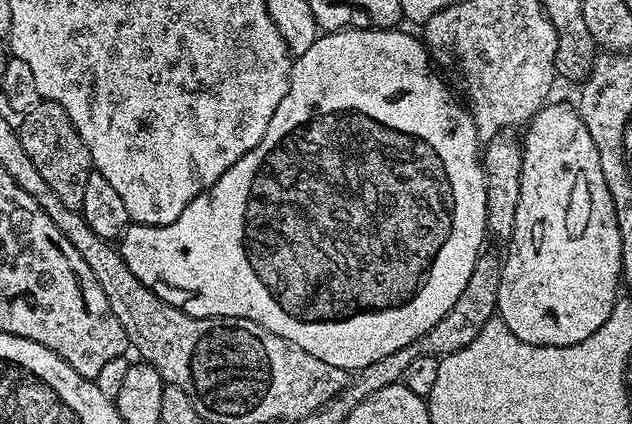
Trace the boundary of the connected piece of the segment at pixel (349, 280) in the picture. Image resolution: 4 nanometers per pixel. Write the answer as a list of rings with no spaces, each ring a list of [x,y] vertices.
[[[350,27],[343,31],[318,34],[317,40],[311,45],[311,49],[307,49],[307,53],[298,55],[292,60],[289,72],[289,88],[283,97],[283,101],[279,101],[279,109],[275,109],[275,117],[271,117],[271,125],[267,125],[267,133],[263,133],[263,141],[259,141],[259,145],[255,145],[255,149],[251,149],[251,153],[239,157],[239,161],[235,161],[235,165],[231,165],[231,169],[227,169],[227,173],[223,173],[223,177],[219,177],[219,181],[215,181],[215,185],[211,185],[211,189],[199,193],[199,197],[195,197],[195,201],[191,201],[191,205],[187,205],[187,209],[183,209],[183,213],[179,213],[179,217],[175,217],[175,221],[171,221],[171,225],[148,227],[142,223],[133,223],[121,232],[119,250],[127,269],[131,269],[131,273],[135,273],[135,277],[139,281],[143,281],[143,285],[147,285],[147,289],[151,289],[151,293],[155,293],[163,301],[170,303],[172,307],[178,307],[183,313],[194,315],[200,319],[246,319],[247,321],[255,321],[259,325],[263,325],[263,329],[299,345],[299,349],[311,353],[311,357],[319,357],[319,361],[327,361],[327,365],[342,367],[350,373],[356,373],[361,368],[395,353],[395,349],[403,349],[403,345],[411,345],[411,341],[423,337],[430,331],[452,309],[455,301],[459,301],[459,293],[463,293],[463,288],[467,286],[467,281],[471,278],[471,269],[475,269],[475,261],[478,255],[482,254],[481,242],[486,242],[487,239],[485,230],[487,189],[485,188],[485,174],[481,168],[481,151],[479,150],[477,130],[473,124],[472,115],[454,98],[444,78],[435,70],[435,64],[430,59],[424,42],[418,36],[416,39],[415,36],[408,35],[407,32],[401,30]]]

